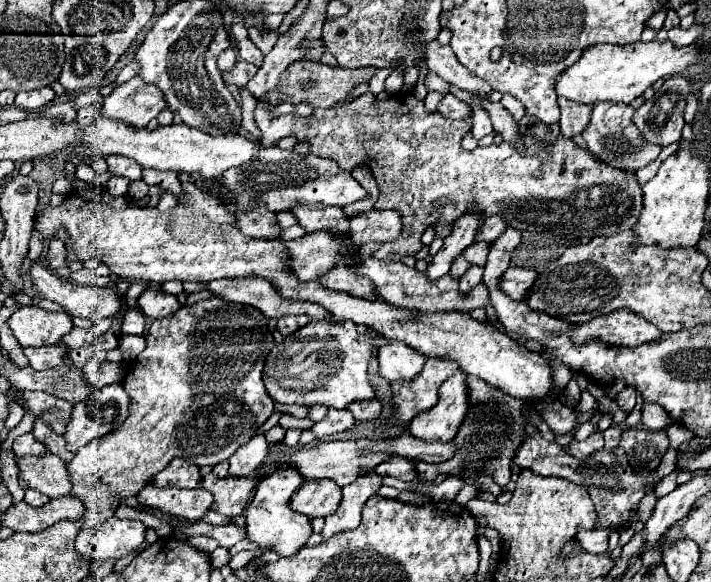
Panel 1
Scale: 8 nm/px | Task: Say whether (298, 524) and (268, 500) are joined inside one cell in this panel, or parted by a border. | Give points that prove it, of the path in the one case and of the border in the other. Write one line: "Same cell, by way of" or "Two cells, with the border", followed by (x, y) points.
Same cell, by way of (278, 520)

